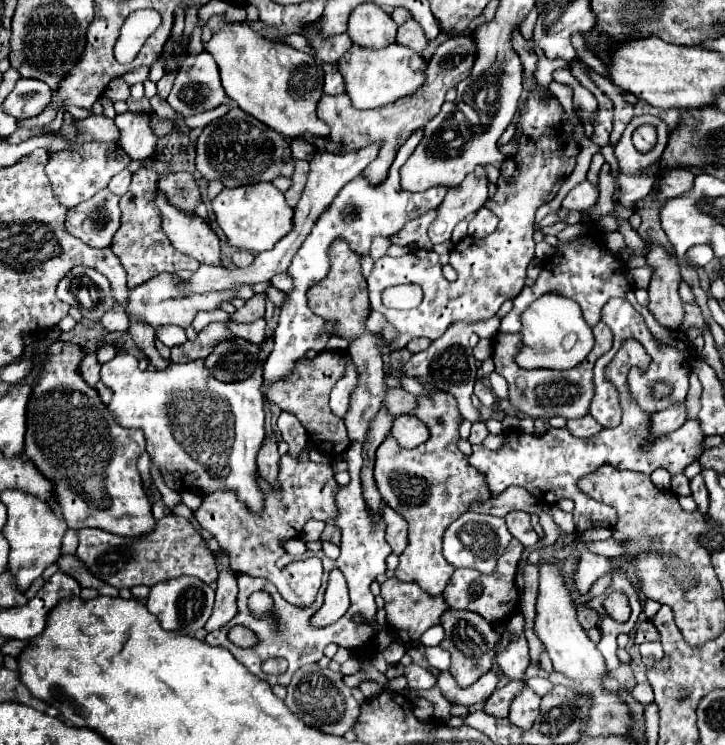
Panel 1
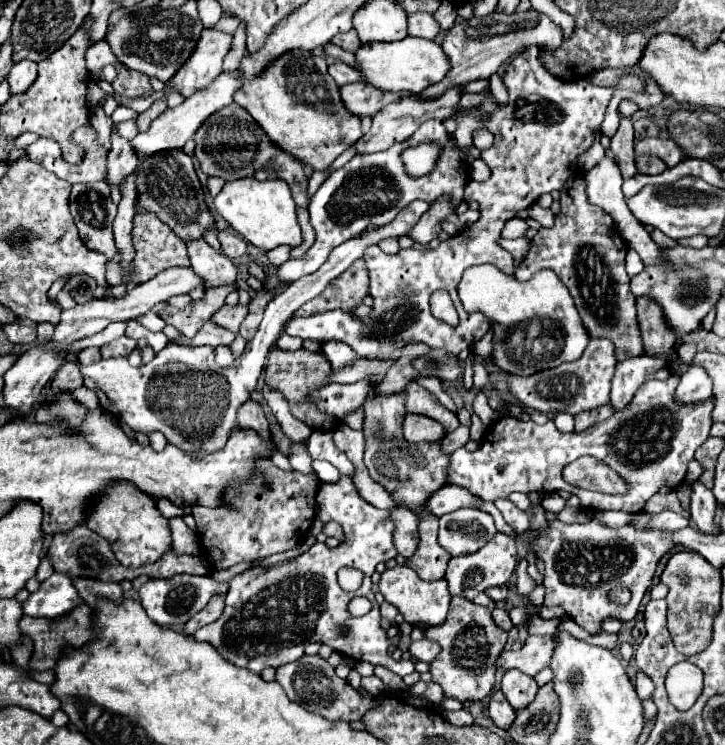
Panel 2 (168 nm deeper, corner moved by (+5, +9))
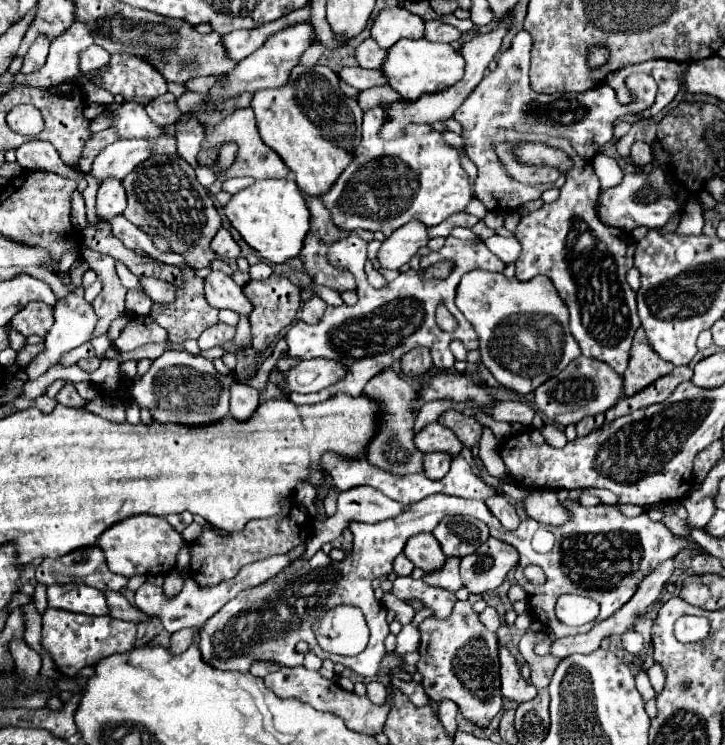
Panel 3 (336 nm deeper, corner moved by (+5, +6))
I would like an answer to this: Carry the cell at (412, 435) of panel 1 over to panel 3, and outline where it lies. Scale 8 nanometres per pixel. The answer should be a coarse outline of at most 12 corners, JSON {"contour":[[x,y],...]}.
{"contour":[[440,423],[414,435],[422,453],[462,453],[458,437]]}

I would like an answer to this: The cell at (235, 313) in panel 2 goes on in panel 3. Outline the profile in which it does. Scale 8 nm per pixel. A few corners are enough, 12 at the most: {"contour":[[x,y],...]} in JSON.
{"contour":[[224,323],[206,329],[198,339],[200,349],[230,341],[234,327]]}

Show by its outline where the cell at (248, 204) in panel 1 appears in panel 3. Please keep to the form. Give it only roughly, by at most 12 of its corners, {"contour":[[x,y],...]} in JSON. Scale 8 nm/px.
{"contour":[[288,179],[254,181],[224,213],[270,263],[298,257],[310,211]]}

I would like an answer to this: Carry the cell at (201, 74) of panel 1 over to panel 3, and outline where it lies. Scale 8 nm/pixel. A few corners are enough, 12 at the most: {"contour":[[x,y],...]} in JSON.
{"contour":[[290,15],[256,29],[224,35],[226,49],[236,61],[260,49],[270,35],[292,25]]}

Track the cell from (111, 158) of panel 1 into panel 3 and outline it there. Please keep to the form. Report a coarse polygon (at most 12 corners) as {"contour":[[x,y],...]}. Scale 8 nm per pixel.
{"contour":[[28,141],[14,149],[28,171],[52,171],[68,179],[84,173],[68,167],[46,141]]}

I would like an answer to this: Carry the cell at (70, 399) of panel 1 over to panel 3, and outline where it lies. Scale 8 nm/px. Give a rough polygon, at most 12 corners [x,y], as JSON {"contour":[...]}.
{"contour":[[138,515],[98,547],[118,575],[176,567],[184,539],[166,519]]}

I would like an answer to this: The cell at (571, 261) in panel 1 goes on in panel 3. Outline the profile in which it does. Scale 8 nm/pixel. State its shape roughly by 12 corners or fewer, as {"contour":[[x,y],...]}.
{"contour":[[574,159],[554,203],[522,215],[516,279],[546,275],[582,355],[622,375],[640,327],[636,241],[594,215]]}

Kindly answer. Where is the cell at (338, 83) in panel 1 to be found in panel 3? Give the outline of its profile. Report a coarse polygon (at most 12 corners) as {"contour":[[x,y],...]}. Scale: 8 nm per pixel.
{"contour":[[342,69],[340,79],[358,91],[388,85],[384,71]]}

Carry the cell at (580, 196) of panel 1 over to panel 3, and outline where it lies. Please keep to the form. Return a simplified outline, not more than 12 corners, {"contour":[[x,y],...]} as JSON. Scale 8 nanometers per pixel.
{"contour":[[608,155],[592,159],[602,189],[622,181],[624,171]]}

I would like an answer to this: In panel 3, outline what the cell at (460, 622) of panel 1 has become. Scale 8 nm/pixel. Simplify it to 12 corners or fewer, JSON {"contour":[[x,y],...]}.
{"contour":[[470,601],[420,625],[422,687],[486,729],[498,637]]}

